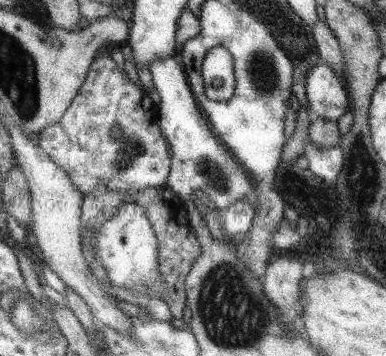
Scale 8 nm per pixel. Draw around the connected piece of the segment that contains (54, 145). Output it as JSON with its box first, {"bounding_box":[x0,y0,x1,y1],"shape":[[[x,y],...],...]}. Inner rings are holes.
{"bounding_box":[33,55,171,196],"shape":[[[98,55],[91,65],[87,79],[71,107],[57,124],[43,127],[33,136],[36,143],[51,157],[51,160],[66,171],[67,177],[83,193],[84,196],[93,193],[97,186],[105,185],[112,191],[133,195],[147,188],[164,187],[170,171],[171,149],[168,149],[165,135],[158,127],[159,115],[152,99],[134,85],[126,72],[118,69],[114,57]],[[119,125],[118,137],[112,137],[112,127]]]}

